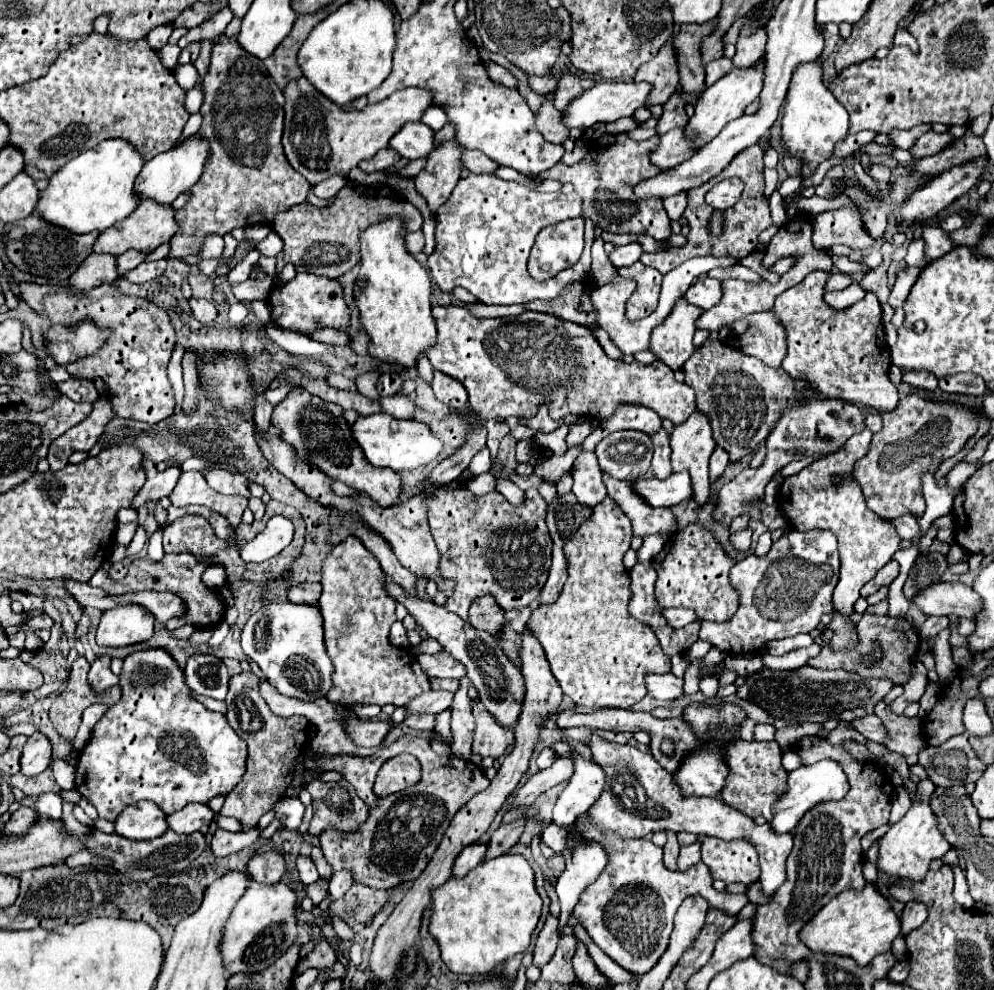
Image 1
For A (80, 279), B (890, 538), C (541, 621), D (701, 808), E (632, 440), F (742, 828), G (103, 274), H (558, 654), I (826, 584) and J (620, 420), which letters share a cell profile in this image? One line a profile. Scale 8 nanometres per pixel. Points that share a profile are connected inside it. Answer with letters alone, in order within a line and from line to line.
A G
B
C H
D F
E
I
J

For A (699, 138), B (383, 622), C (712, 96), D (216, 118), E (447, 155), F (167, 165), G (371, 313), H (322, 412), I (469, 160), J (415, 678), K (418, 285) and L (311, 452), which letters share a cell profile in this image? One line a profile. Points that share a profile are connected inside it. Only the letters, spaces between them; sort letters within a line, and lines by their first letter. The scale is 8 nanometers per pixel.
A C
B J
D
E
F
G K
H L
I

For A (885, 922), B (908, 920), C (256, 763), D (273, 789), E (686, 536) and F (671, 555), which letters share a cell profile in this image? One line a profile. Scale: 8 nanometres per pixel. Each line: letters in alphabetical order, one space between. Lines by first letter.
A
B
C D
E F

